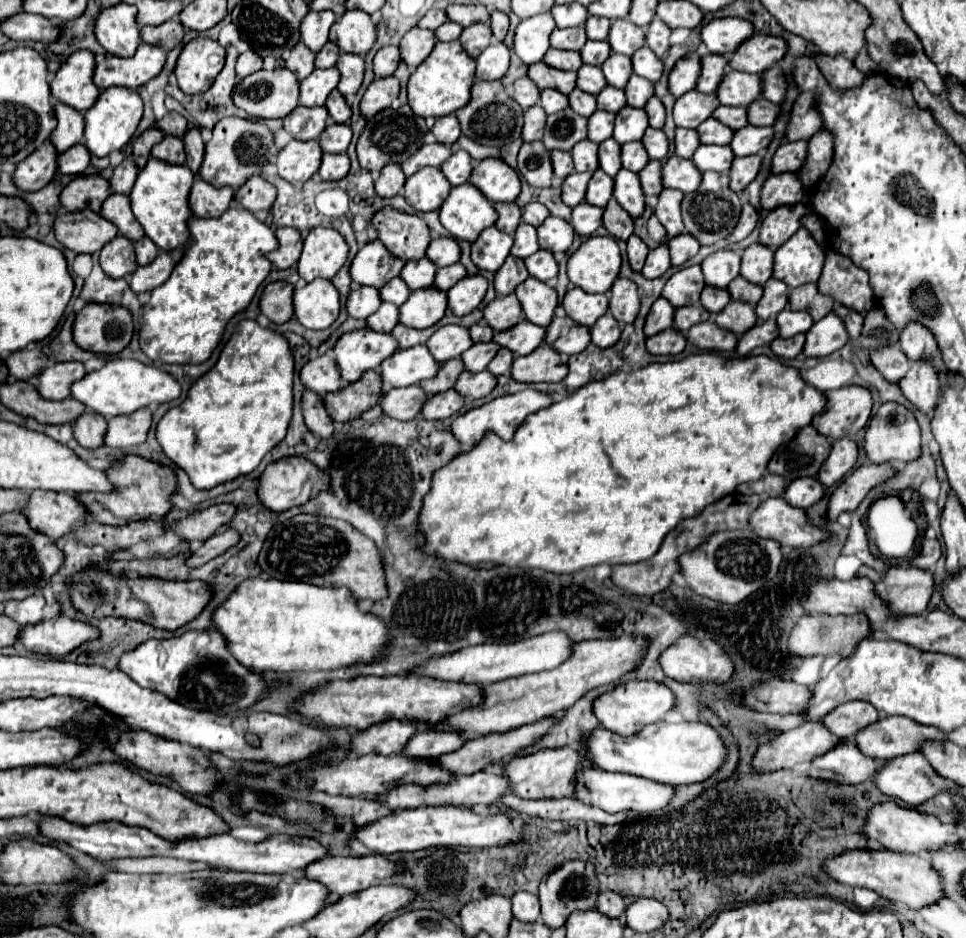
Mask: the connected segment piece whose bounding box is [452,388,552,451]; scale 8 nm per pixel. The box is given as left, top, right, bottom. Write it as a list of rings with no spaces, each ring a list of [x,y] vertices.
[[[526,388],[526,390],[516,392],[516,394],[494,398],[490,402],[486,402],[484,406],[474,408],[474,410],[468,410],[466,414],[458,416],[454,420],[454,424],[452,424],[452,434],[460,440],[463,451],[471,450],[476,445],[476,442],[482,440],[488,432],[494,432],[496,436],[500,436],[504,440],[510,440],[528,414],[538,412],[538,410],[550,406],[550,404],[552,404],[550,394],[540,392],[540,390],[534,390],[534,388]]]

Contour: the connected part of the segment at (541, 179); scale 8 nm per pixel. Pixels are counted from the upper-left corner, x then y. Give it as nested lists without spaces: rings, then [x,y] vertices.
[[[524,142],[518,154],[518,170],[528,180],[530,186],[544,188],[552,184],[552,166],[550,166],[550,150],[538,142]]]

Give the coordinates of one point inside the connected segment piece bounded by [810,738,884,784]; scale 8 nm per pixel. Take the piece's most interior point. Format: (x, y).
(845, 763)

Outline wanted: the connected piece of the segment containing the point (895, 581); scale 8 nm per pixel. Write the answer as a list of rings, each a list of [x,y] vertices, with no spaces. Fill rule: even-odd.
[[[892,566],[876,584],[876,592],[890,604],[896,614],[922,614],[934,592],[934,574],[912,566]]]

